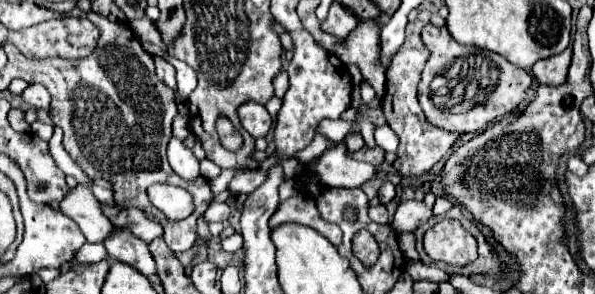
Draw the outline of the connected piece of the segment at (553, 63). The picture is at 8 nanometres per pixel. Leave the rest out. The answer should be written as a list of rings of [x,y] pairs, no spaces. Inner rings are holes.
[[[567,48],[567,50],[563,50],[557,56],[551,56],[547,60],[539,60],[531,68],[535,80],[541,82],[541,84],[547,84],[547,86],[559,86],[559,84],[563,84],[565,76],[567,76],[567,68],[571,64],[571,54],[573,54],[573,50]]]

